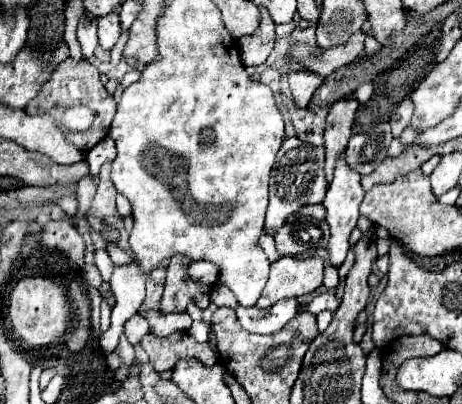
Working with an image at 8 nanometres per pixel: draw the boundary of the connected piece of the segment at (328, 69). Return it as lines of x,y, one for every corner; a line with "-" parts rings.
357,31
351,35
351,39
345,45
337,45
337,47
311,47
305,43
299,43
293,53
291,59
297,63
303,63
307,67
307,71
313,71
321,77
331,75
335,69
349,65
351,61
355,61
365,47
365,31

